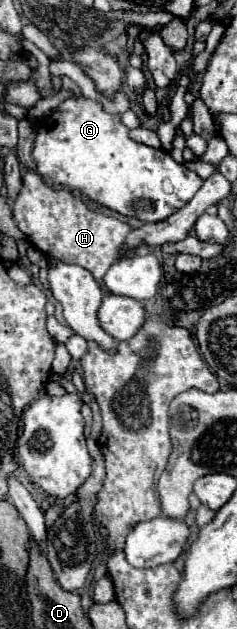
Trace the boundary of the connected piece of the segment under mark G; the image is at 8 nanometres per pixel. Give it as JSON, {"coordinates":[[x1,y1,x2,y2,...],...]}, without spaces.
{"coordinates":[[84,96,68,98,44,122,38,122,34,140,34,160,38,174,52,186,76,188,90,200,100,202,122,216,132,216,142,222,162,222,192,200,192,196,200,190,202,180,186,166,174,162,166,150,138,144,128,136,128,132,130,130,120,122,120,114,104,112,100,102]]}

